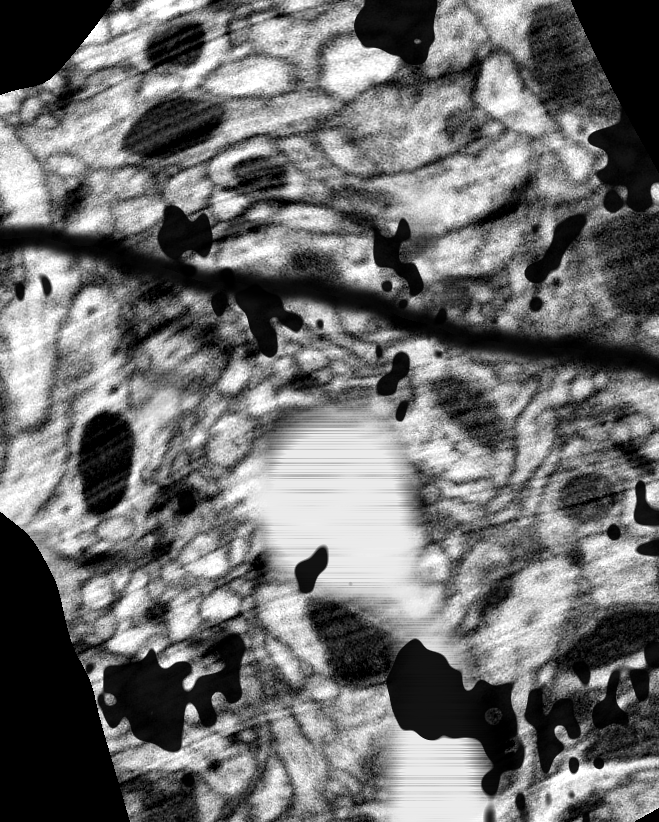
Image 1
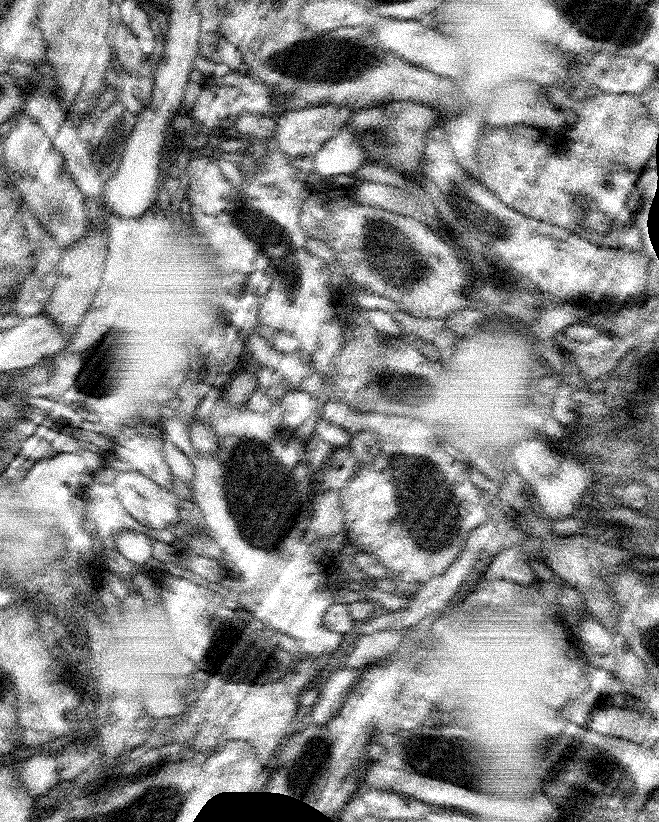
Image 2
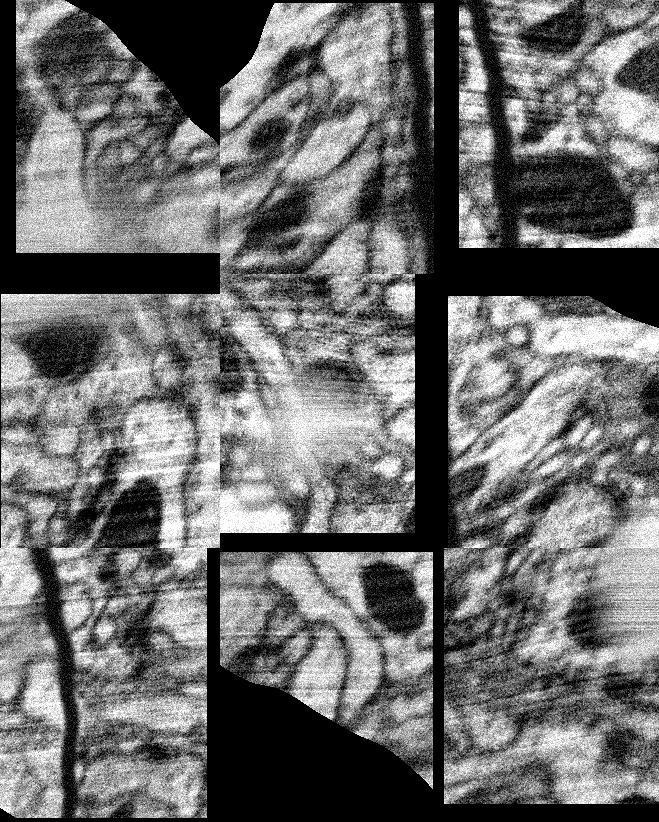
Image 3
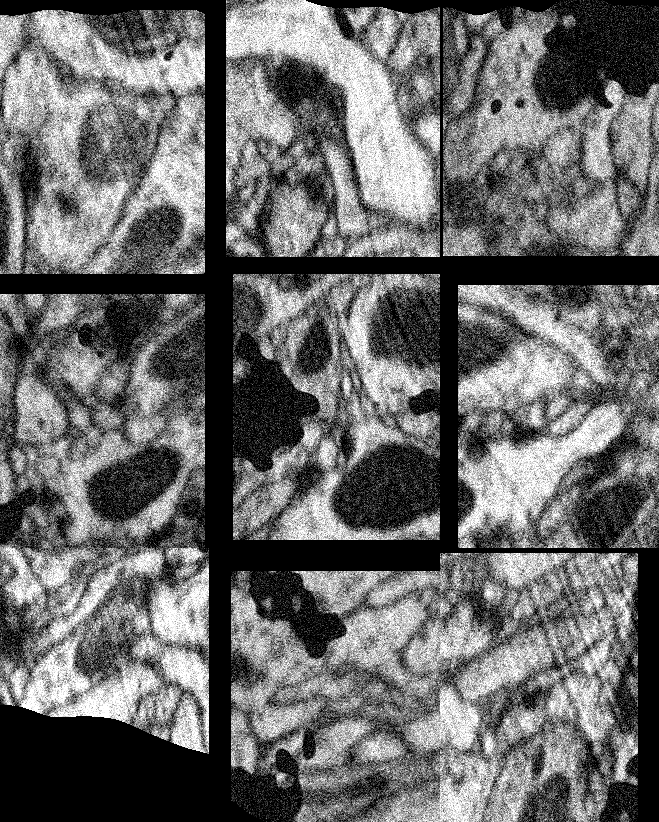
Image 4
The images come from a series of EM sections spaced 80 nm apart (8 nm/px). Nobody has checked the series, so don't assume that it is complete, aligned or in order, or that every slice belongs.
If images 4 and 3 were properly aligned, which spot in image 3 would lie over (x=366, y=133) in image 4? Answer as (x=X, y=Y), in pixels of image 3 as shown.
(x=42, y=173)

